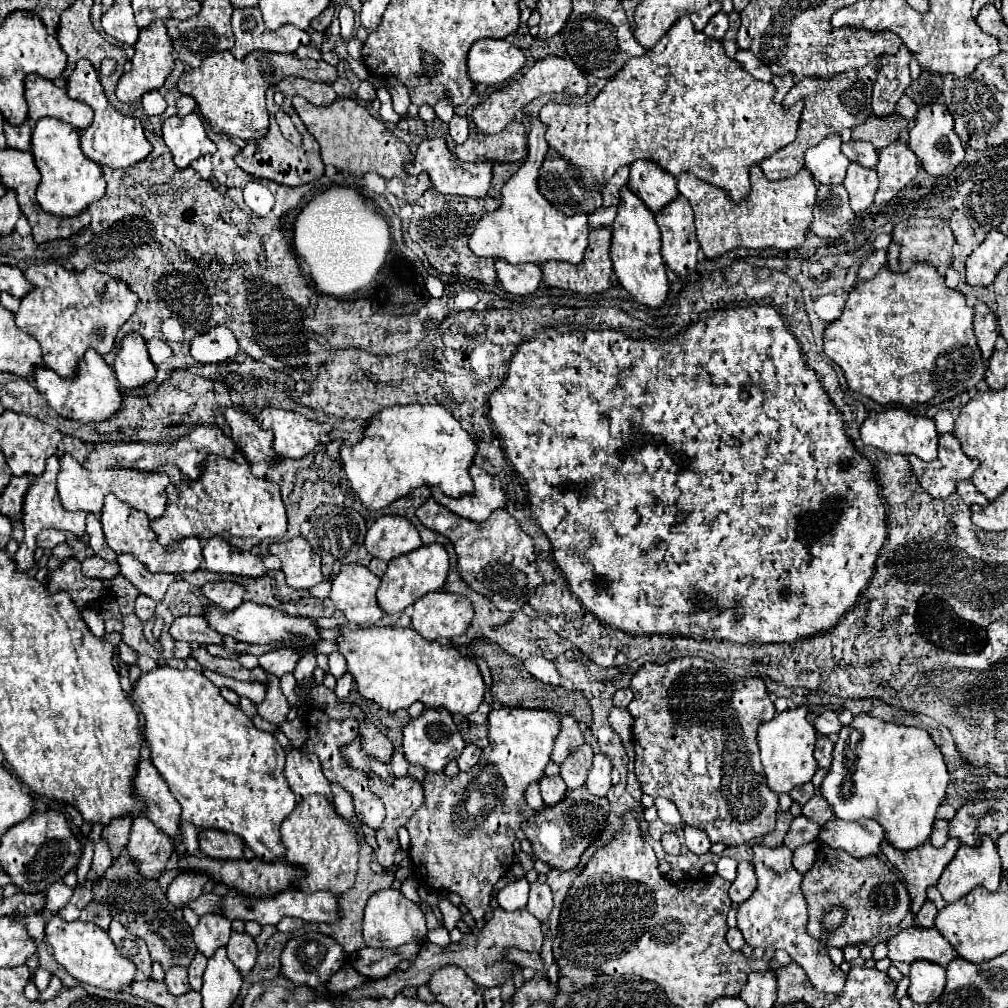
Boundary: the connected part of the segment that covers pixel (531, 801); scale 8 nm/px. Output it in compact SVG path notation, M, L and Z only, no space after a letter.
M537 782L529 784L529 788L525 790L525 800L533 810L543 810L543 802L541 802L541 794L539 794L539 784Z

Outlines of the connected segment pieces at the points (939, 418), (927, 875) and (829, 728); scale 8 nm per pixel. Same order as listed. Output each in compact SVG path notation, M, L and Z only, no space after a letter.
M939 410L935 414L935 424L937 424L937 432L943 434L943 432L953 432L953 414L949 410Z
M949 838L947 844L941 848L935 848L933 844L925 842L917 846L917 850L897 850L895 846L889 846L889 842L881 842L881 852L903 874L909 884L907 888L913 898L913 914L917 914L921 904L925 902L927 886L937 884L941 872L953 860L959 846L961 842L957 842L957 838Z
M827 710L827 712L819 714L813 724L815 724L817 732L821 732L821 734L825 734L825 736L835 736L835 734L839 734L839 730L841 730L841 726L843 726L843 724L839 722L839 714L833 712L833 710Z

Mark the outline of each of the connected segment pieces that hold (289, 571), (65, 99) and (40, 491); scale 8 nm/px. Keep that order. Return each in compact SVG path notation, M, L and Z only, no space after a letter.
M295 536L285 542L275 542L269 546L269 552L279 556L281 570L285 572L289 586L307 590L323 580L321 558L313 552L313 548L303 536Z
M39 74L25 76L25 100L33 122L51 116L83 130L93 120L93 110L87 104L71 100L65 88L57 88L51 80L41 78Z
M53 456L47 462L45 474L41 474L41 478L35 478L35 482L29 486L29 494L25 494L25 506L23 506L23 524L25 524L25 538L19 544L19 550L15 554L15 562L19 570L29 570L33 566L33 552L37 548L35 536L43 530L43 528L57 528L63 532L73 532L75 536L83 536L85 532L85 512L67 512L57 496L57 488L55 488L55 478L59 472L59 458Z

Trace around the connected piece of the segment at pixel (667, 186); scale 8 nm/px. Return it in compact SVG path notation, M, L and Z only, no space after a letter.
M645 160L631 164L629 188L645 202L651 212L661 210L665 204L679 196L675 176L671 176L667 170L661 170L661 166L655 162Z

